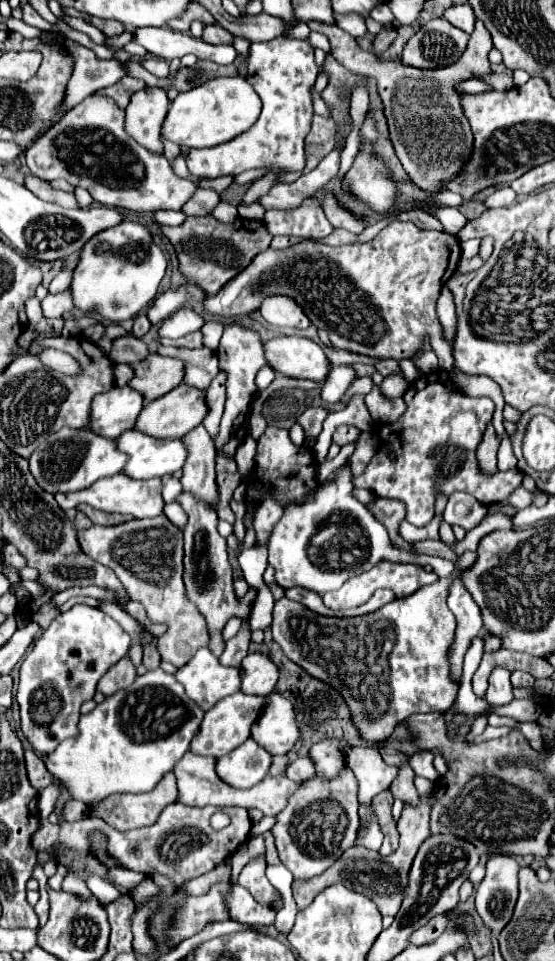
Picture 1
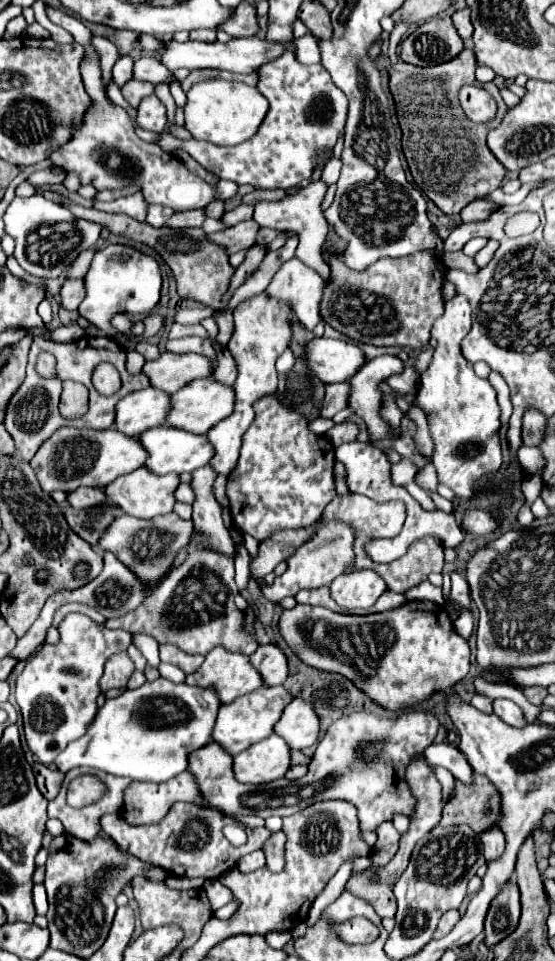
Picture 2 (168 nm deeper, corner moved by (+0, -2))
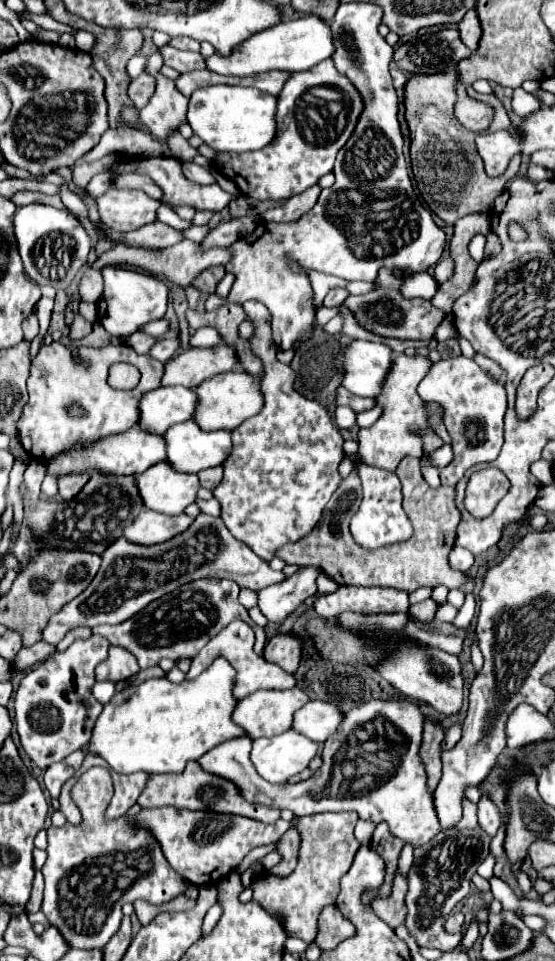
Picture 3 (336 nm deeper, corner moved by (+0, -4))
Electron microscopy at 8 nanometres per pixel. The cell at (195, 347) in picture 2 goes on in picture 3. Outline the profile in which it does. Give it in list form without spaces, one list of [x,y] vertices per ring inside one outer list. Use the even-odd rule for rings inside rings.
[[[199,327],[195,331],[195,335],[189,339],[191,347],[213,347],[219,345],[223,339],[219,337],[219,331],[215,331],[215,327]]]

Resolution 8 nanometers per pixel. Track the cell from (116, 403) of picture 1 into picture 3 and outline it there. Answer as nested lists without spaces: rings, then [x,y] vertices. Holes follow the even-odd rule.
[[[157,387],[143,395],[139,411],[139,427],[149,433],[163,435],[171,425],[193,417],[197,393],[187,387]]]

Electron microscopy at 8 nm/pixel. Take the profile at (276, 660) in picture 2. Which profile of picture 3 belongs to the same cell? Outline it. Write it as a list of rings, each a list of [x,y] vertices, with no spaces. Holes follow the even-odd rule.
[[[293,631],[277,633],[265,645],[263,655],[267,661],[281,665],[287,673],[295,673],[303,655],[303,637]]]

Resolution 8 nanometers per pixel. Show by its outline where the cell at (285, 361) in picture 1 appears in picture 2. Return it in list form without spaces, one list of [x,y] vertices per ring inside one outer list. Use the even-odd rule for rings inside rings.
[[[313,339],[303,351],[305,367],[323,383],[347,381],[363,363],[365,357],[355,343],[337,339]]]

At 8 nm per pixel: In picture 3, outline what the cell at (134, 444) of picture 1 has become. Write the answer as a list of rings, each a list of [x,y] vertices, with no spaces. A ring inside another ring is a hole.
[[[193,419],[173,425],[165,439],[167,459],[181,473],[199,473],[201,469],[223,465],[231,453],[231,431],[207,433]]]

